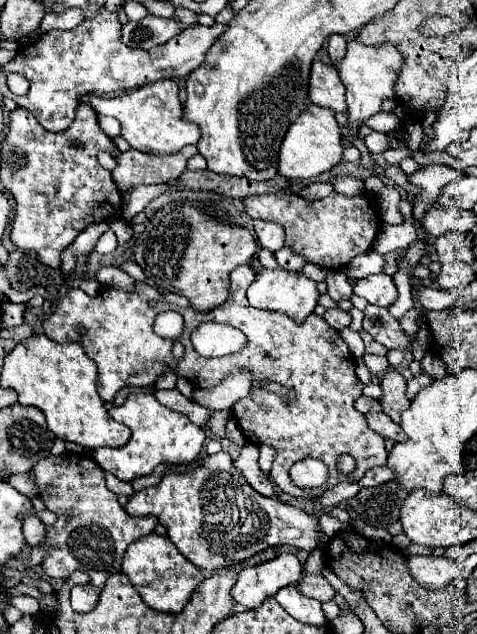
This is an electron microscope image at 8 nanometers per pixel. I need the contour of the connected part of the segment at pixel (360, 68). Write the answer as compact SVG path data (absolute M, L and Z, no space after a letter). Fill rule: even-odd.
M358 36L348 40L346 54L342 60L334 64L338 70L344 86L346 86L346 102L348 102L348 118L350 118L350 128L348 134L358 136L358 126L368 120L368 116L380 112L380 104L384 100L394 100L398 102L396 96L396 80L398 72L404 66L404 54L394 46L394 44L380 44L380 46L366 46L358 40Z

